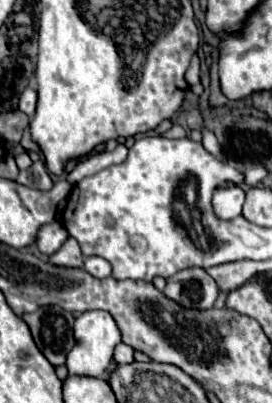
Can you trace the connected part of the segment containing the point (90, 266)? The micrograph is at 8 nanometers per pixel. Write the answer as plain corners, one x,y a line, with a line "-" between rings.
85,257
85,269
93,275
93,277
109,277
111,269
109,269
109,261
105,261
103,257

